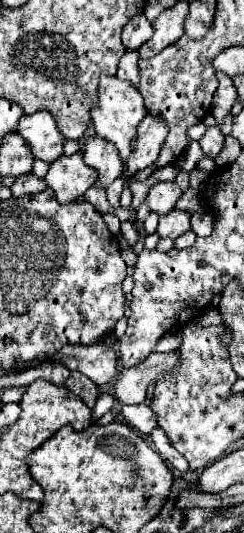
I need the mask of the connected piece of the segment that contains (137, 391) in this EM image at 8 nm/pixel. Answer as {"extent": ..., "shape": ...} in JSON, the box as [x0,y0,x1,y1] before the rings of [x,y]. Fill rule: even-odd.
{"extent":[113,353,179,405],"shape":[[[151,353],[143,363],[121,369],[121,375],[117,377],[113,385],[113,393],[123,405],[137,405],[143,403],[143,391],[151,381],[157,381],[159,373],[169,373],[175,369],[175,361],[179,355],[173,353]]]}

